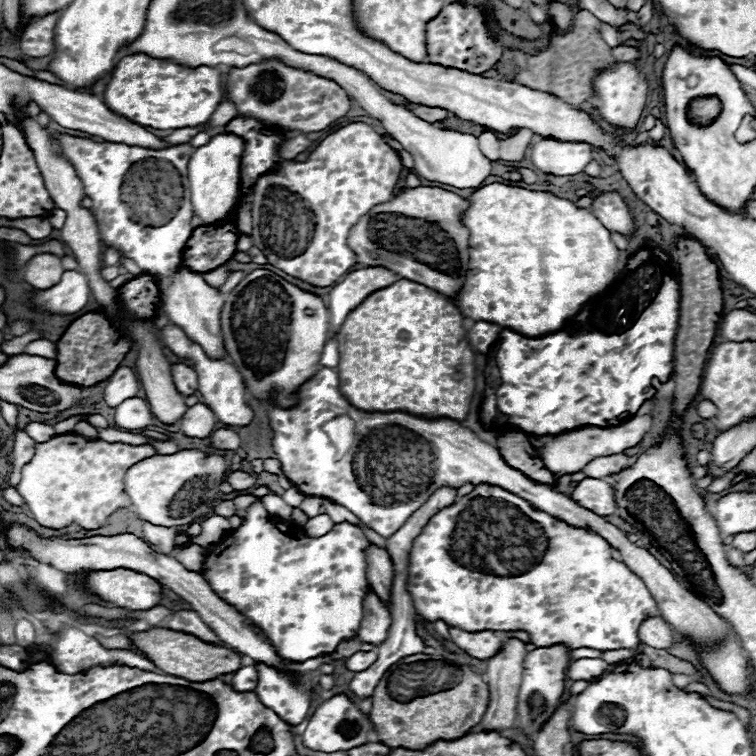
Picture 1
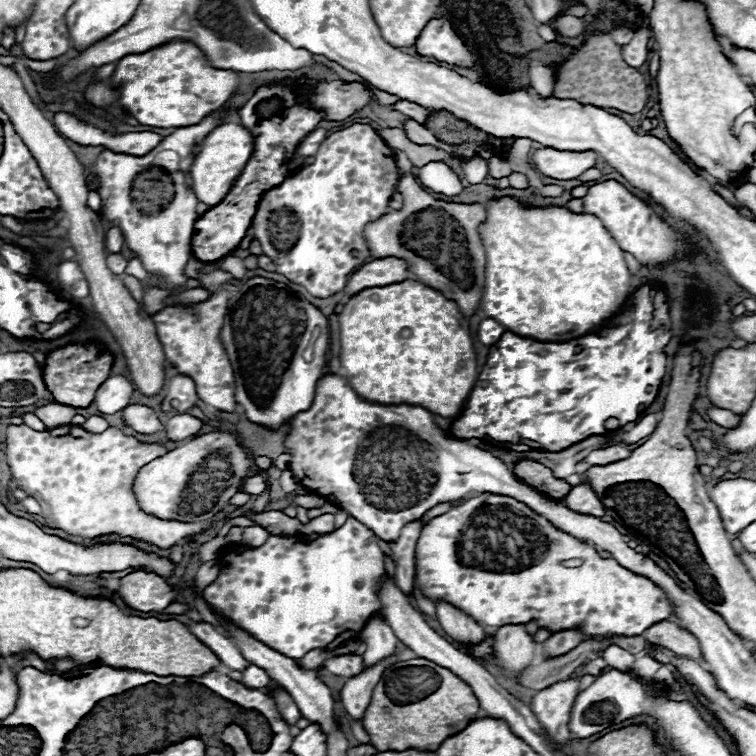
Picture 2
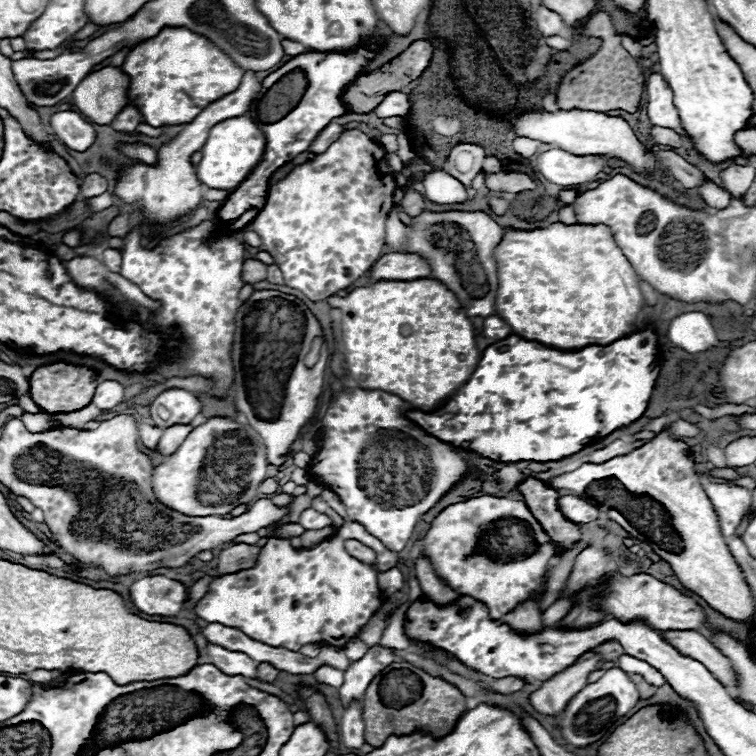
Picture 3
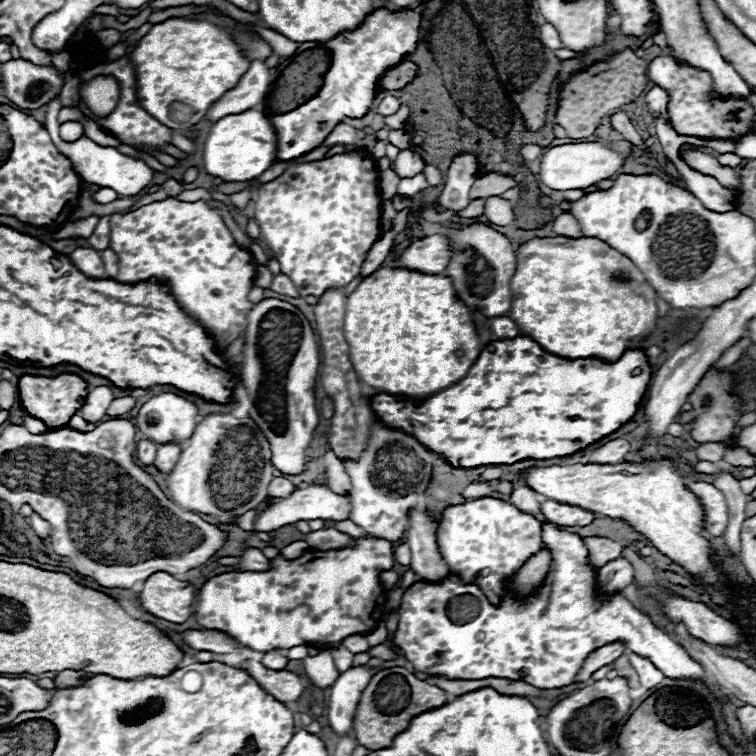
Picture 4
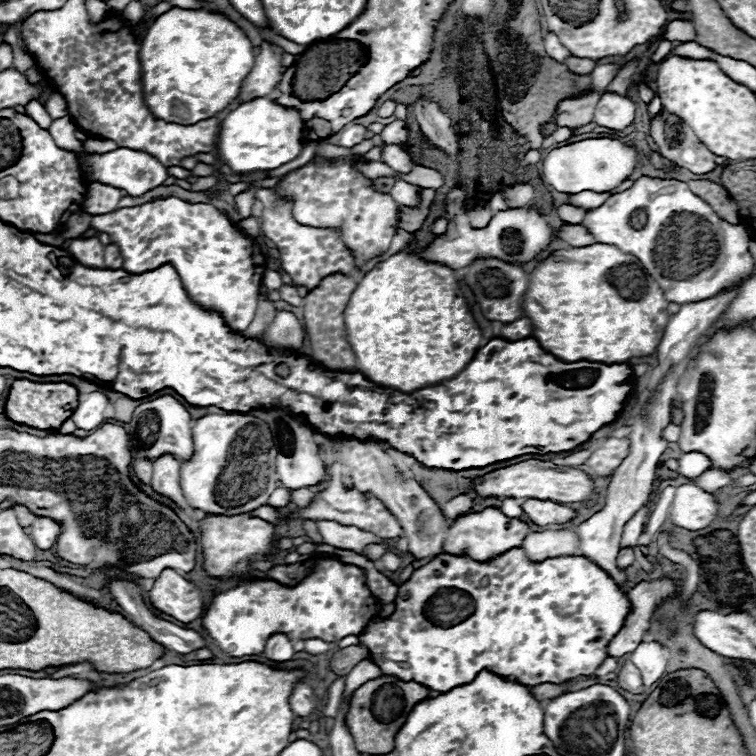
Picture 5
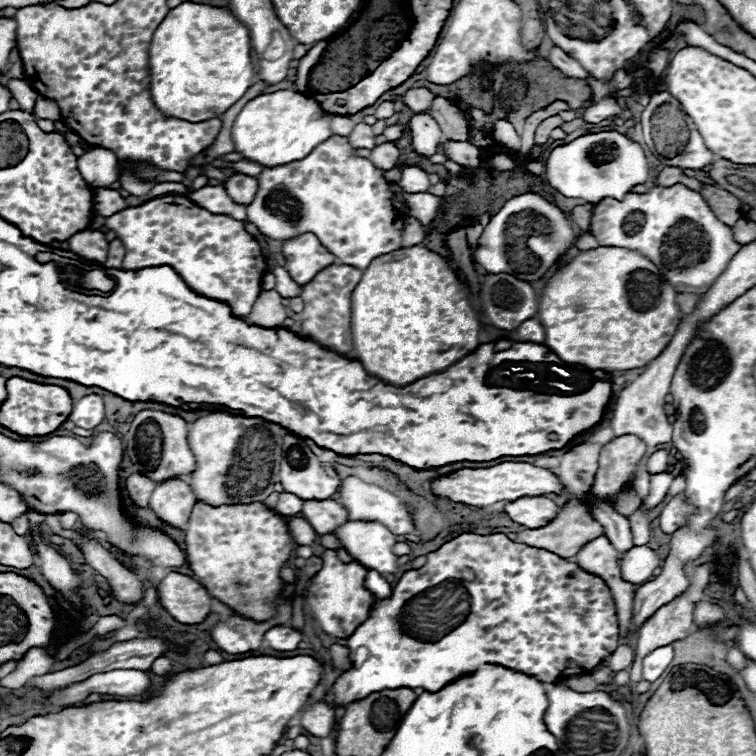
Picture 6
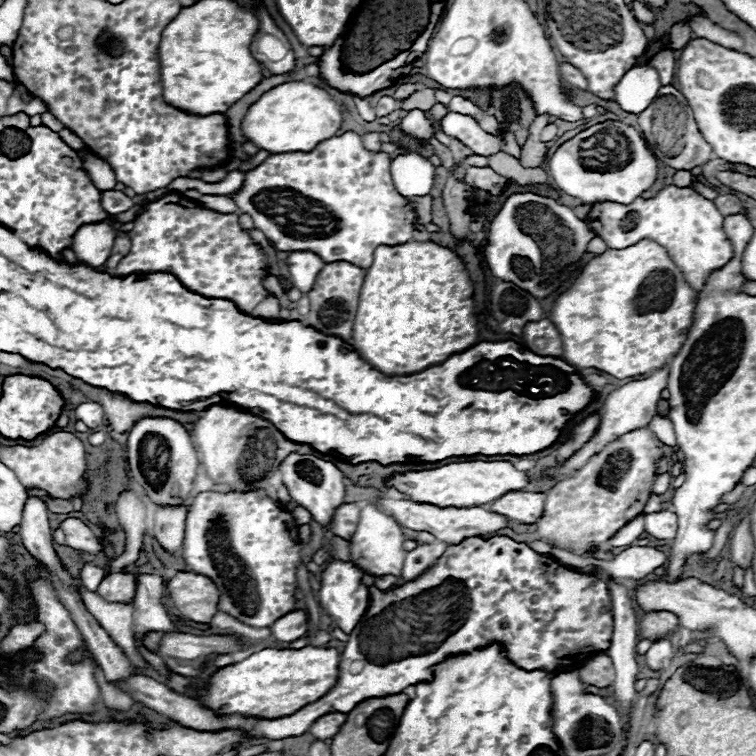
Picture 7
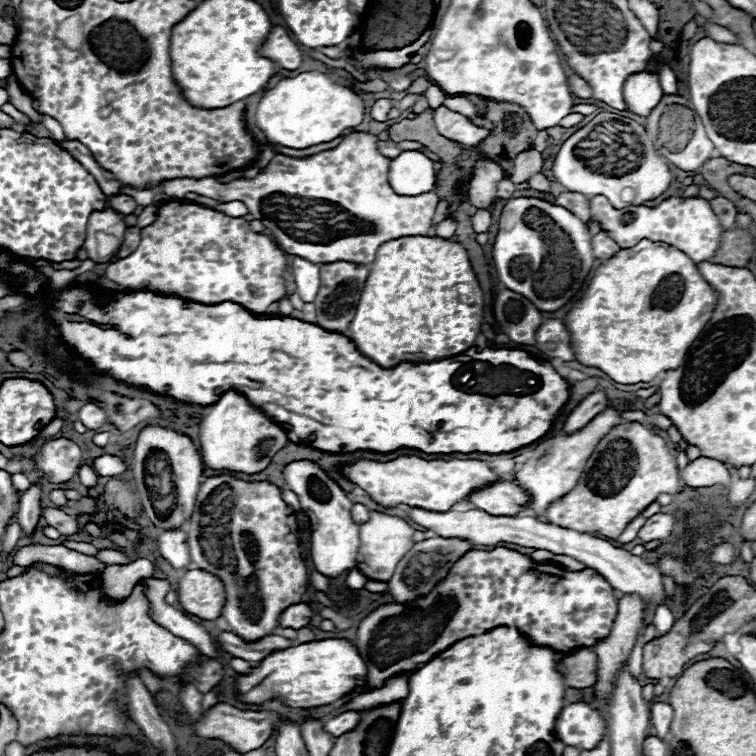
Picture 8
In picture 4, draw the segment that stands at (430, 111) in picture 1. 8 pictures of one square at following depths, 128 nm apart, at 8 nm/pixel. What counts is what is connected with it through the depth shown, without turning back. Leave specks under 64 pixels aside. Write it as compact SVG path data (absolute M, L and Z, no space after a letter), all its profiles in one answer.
M386 96L386 98L382 98L382 102L378 104L376 112L378 112L378 114L382 114L382 116L390 116L390 114L398 112L400 104L402 104L402 102L400 102L400 98L396 98L396 96Z

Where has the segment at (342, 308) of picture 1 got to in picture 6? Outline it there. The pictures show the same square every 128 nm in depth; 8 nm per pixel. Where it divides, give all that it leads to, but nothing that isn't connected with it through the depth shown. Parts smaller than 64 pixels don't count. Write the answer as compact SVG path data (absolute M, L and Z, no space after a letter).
M526 192L516 198L510 198L499 212L492 216L482 236L478 238L474 260L492 274L506 272L526 282L534 282L564 258L564 252L572 246L574 238L576 234L568 222L566 212L544 200L540 194Z

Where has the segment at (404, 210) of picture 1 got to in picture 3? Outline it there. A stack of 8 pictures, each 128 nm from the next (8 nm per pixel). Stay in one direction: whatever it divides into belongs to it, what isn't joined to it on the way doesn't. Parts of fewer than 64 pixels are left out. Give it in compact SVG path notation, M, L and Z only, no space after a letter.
M393 208L386 219L386 246L396 252L414 252L430 264L430 278L444 282L452 290L468 316L492 316L498 288L498 272L494 262L494 248L502 240L502 226L498 226L486 212L430 212L424 210L414 216L414 224L406 226Z

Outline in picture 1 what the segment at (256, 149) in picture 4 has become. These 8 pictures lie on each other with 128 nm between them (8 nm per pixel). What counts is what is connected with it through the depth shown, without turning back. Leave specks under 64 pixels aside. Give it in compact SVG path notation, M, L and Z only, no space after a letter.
M216 134L212 140L200 148L196 148L190 156L190 202L192 212L202 220L204 226L224 222L236 202L240 192L240 158L242 158L242 138L234 134Z

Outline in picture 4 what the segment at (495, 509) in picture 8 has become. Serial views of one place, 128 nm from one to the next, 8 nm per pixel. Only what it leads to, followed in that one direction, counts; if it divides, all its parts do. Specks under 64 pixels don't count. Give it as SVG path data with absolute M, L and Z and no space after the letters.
M554 500L542 502L542 516L548 522L554 522L558 526L586 526L594 520L594 512L582 510L580 506L554 502Z

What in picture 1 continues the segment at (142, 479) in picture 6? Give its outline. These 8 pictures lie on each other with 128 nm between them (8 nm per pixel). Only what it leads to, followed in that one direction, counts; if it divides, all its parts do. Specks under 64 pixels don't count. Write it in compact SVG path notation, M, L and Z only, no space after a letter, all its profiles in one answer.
M130 398L116 408L118 414L118 426L124 430L140 430L152 424L152 412L146 400L142 398Z

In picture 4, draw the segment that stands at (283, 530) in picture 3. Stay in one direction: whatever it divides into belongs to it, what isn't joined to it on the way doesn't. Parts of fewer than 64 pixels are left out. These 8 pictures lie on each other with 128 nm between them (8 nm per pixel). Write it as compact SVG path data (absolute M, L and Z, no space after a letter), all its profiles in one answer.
M326 528L326 530L316 530L316 532L308 532L306 534L306 542L312 548L318 550L330 550L330 548L344 548L350 544L350 536L346 536L344 532L336 530L336 528Z

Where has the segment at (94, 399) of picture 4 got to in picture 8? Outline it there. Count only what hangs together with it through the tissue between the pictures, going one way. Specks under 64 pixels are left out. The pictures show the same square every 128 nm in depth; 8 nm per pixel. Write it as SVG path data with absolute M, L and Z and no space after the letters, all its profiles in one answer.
M84 404L78 410L78 420L88 428L88 430L96 430L106 422L106 412L102 408L98 408L96 404Z

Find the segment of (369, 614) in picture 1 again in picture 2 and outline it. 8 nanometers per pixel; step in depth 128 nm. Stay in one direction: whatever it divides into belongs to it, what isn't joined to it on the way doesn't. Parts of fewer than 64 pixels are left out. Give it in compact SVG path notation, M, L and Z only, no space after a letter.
M372 614L368 618L360 638L366 644L366 652L364 652L366 666L374 666L374 662L380 662L382 658L390 656L394 652L394 646L398 644L398 638L394 636L392 628L378 614Z

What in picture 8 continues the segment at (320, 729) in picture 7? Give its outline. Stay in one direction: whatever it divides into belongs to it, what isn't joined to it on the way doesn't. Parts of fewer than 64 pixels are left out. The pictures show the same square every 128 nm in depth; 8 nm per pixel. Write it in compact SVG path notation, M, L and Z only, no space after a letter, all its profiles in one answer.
M354 710L342 712L340 716L334 716L324 722L324 730L332 736L342 736L342 734L354 730L354 726L358 726L358 712L354 712Z

